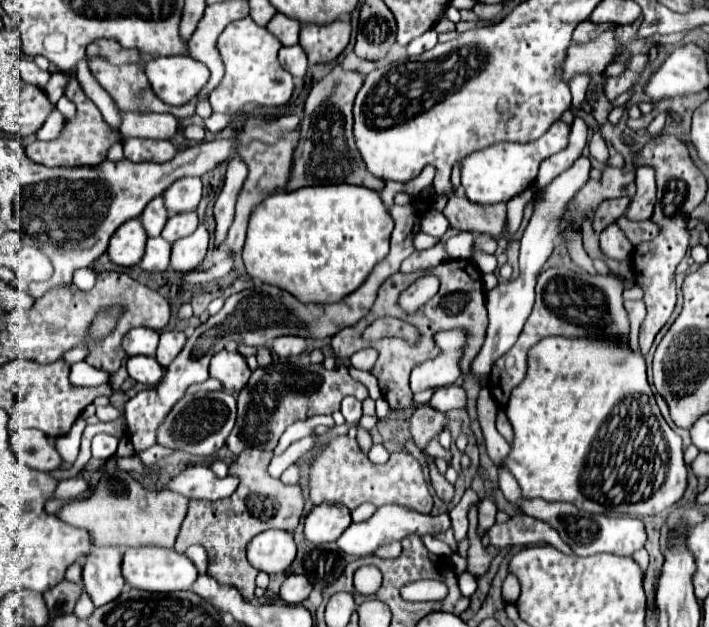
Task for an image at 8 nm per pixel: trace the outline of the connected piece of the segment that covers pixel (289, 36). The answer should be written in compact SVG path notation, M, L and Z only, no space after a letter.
M274 14L274 18L266 26L280 42L282 46L294 46L298 44L298 34L300 34L300 22L294 18L288 18L286 14Z

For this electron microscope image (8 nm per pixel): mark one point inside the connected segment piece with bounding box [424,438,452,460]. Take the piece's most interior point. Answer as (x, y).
(433, 449)

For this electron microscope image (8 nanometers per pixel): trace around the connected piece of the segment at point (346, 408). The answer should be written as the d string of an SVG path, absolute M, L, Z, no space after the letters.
M346 396L342 400L340 412L344 414L344 418L346 418L348 424L358 424L358 420L362 416L362 402L358 402L354 396Z

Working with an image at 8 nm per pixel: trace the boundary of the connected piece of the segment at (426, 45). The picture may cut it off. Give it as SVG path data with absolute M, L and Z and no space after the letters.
M428 30L426 34L414 38L410 44L408 44L408 56L418 56L430 48L436 46L436 32L434 30Z

